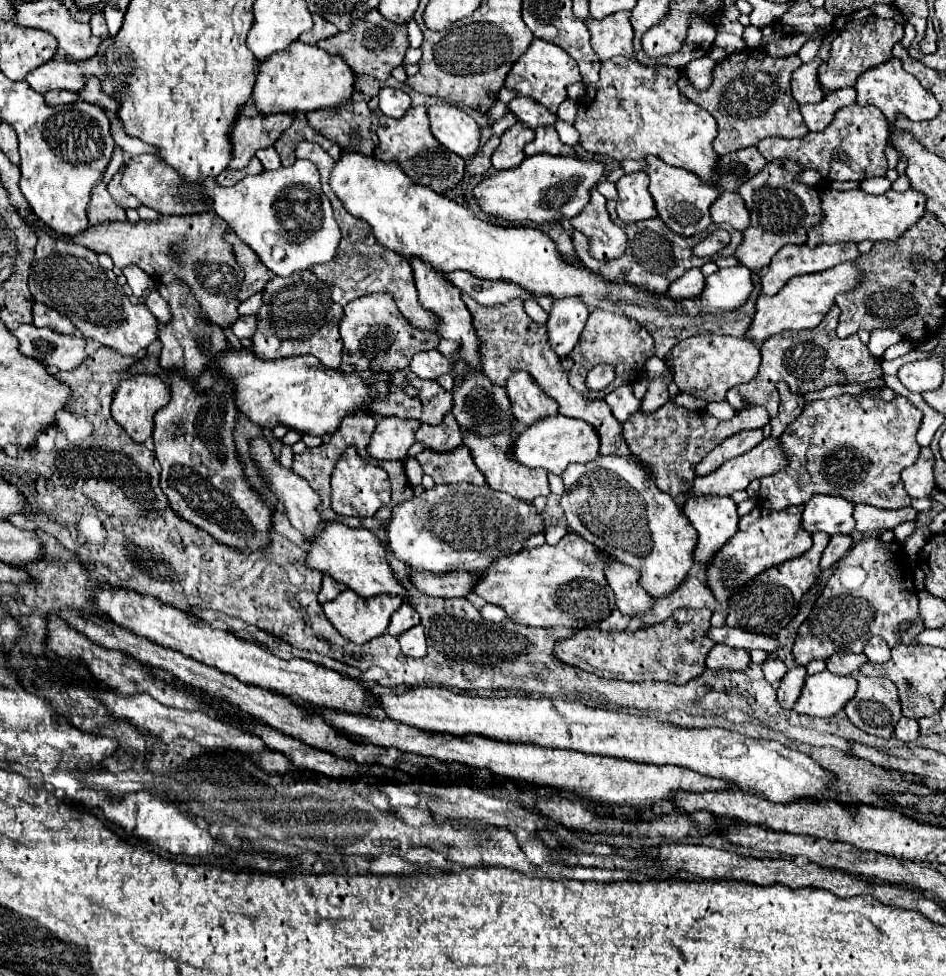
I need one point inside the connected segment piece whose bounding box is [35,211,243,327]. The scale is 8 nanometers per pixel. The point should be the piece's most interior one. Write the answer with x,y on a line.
208,266

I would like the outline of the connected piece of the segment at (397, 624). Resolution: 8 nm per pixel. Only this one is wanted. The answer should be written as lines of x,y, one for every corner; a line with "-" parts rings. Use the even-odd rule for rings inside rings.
403,603
393,615
391,615
391,623
387,627
387,633
393,637
399,637
401,633
405,633
409,627
415,627
419,623
419,613
409,605

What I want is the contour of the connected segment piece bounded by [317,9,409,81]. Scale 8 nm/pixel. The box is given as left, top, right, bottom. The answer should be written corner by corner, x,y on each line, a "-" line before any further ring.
371,9
363,19
357,19
347,33
337,33
331,39
323,39
323,43
317,43
317,47
341,55
357,75
369,75
379,81
387,81
391,71
403,63
403,55
409,47
409,37
405,25
387,21
377,9

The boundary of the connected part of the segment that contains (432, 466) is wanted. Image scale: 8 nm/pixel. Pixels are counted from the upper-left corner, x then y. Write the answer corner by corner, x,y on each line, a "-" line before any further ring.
465,445
451,453
433,453
429,449
421,451
415,457
425,475
429,475
435,485
441,483
471,483
471,485
487,485
483,473
473,463
473,457

